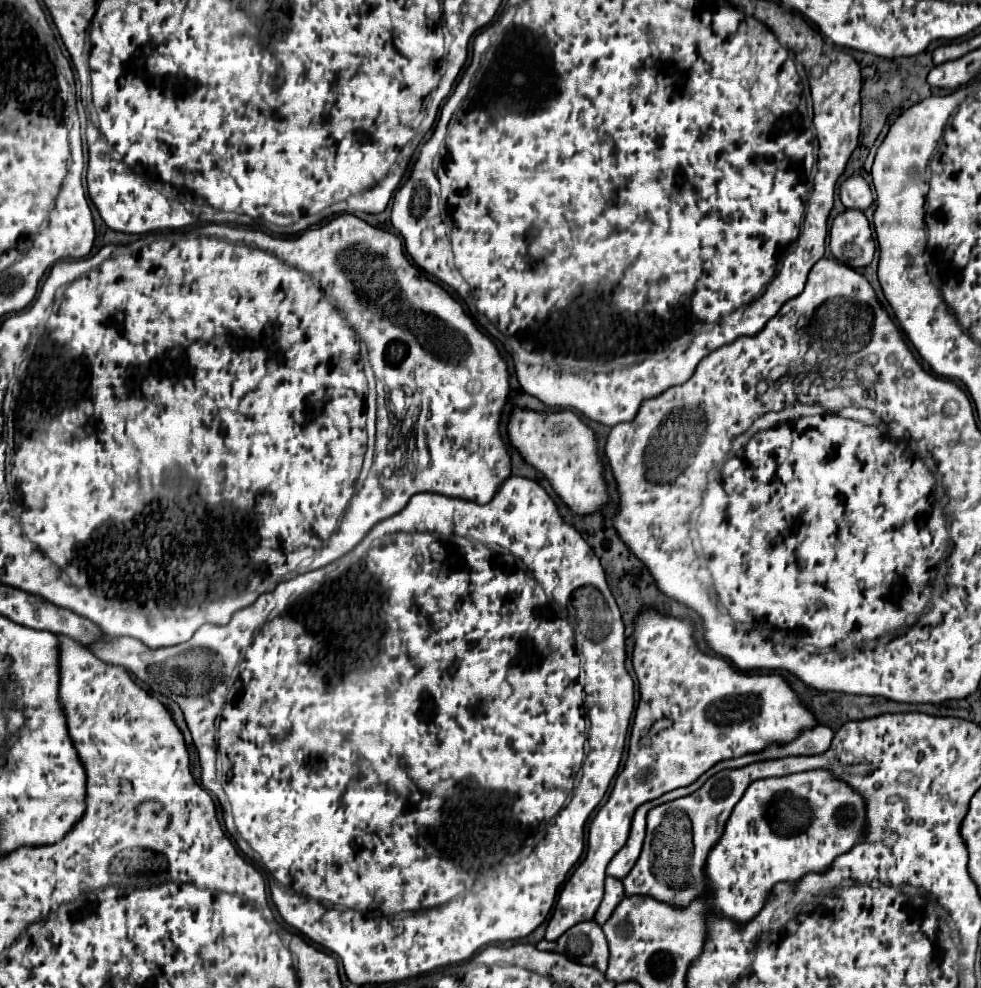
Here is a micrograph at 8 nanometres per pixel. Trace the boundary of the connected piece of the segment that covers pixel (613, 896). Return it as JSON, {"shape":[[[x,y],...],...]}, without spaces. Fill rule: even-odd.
{"shape":[[[606,876],[606,892],[604,892],[604,900],[594,916],[594,920],[602,926],[610,914],[614,912],[614,908],[620,904],[620,900],[624,898],[624,886],[618,878],[612,878],[612,876]]]}

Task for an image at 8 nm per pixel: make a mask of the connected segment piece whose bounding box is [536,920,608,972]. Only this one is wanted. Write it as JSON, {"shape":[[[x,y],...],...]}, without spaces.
{"shape":[[[594,920],[576,924],[570,928],[570,932],[554,942],[542,940],[536,944],[536,948],[566,954],[574,962],[594,966],[600,972],[604,972],[608,966],[608,942],[602,928]]]}

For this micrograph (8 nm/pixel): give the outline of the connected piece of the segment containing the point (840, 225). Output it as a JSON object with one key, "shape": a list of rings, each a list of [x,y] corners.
{"shape":[[[844,210],[834,218],[830,226],[830,250],[850,268],[864,268],[872,262],[876,242],[862,210]]]}

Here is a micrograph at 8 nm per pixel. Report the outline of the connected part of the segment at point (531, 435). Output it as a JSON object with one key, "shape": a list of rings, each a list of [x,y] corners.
{"shape":[[[516,408],[508,424],[510,442],[520,450],[526,462],[538,468],[554,486],[556,494],[576,512],[592,514],[608,498],[602,478],[602,462],[596,452],[594,432],[580,420],[576,412],[532,412]]]}

